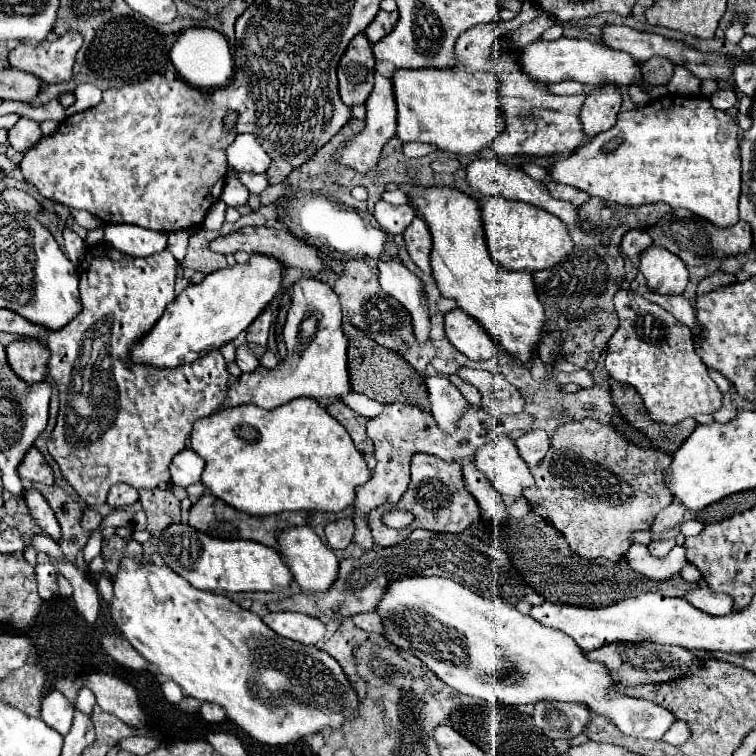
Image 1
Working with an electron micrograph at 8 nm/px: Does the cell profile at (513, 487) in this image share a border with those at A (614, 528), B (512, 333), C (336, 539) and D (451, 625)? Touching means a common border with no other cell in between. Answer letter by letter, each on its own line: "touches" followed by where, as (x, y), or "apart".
A: touches (533, 479)
B: apart
C: apart
D: apart

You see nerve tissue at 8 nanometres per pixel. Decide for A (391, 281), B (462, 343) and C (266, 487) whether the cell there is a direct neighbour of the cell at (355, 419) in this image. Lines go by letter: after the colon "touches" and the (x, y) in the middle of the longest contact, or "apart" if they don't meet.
A: apart
B: apart
C: touches (345, 429)

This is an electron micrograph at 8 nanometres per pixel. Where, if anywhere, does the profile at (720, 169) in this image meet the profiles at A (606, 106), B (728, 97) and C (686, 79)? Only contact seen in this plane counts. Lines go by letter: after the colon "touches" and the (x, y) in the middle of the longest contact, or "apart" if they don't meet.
A: touches (606, 129)
B: touches (716, 107)
C: touches (684, 95)

